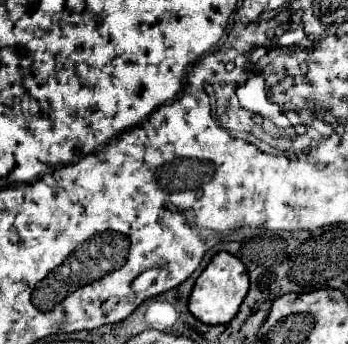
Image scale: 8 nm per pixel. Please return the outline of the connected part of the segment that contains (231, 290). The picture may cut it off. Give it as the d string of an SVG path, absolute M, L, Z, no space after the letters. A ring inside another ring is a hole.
M219 252L211 258L207 268L195 280L195 286L189 296L189 312L203 324L215 324L215 326L229 324L235 318L247 290L249 290L249 276L243 262L231 256L229 252Z

